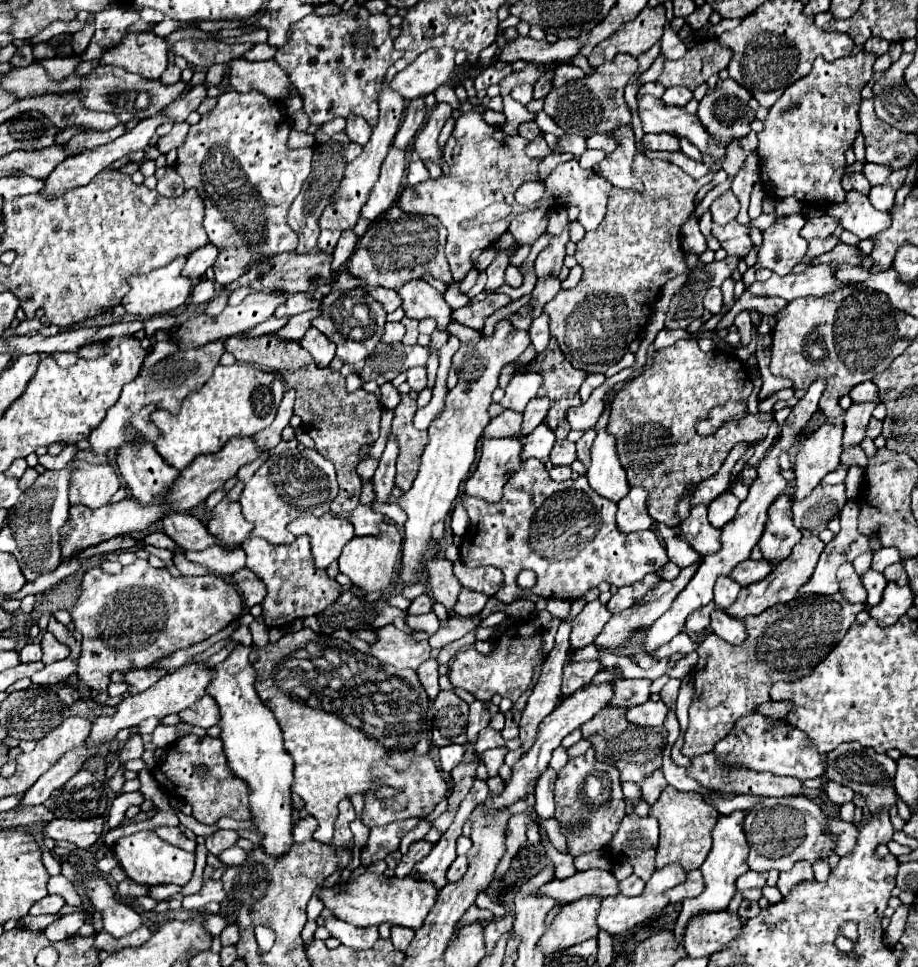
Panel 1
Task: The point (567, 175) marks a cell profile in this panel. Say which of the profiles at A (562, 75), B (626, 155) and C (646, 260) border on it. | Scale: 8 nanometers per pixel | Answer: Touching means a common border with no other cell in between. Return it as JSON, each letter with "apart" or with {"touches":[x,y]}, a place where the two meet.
{"A":"apart","B":{"touches":[603,176]},"C":{"touches":[605,211]}}

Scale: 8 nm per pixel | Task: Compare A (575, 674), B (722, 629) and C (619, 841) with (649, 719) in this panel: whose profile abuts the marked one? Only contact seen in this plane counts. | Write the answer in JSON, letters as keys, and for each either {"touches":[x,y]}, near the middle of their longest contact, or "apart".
{"A":"apart","B":"apart","C":"apart"}

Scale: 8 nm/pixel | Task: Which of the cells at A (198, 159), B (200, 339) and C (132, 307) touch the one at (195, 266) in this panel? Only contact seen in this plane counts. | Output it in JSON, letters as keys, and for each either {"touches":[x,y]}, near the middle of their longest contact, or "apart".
{"A":{"touches":[218,251]},"B":"apart","C":{"touches":[183,273]}}

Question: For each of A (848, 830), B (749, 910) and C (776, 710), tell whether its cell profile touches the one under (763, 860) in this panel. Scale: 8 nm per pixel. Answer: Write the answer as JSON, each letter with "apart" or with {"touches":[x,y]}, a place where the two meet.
{"A":{"touches":[833,833]},"B":"apart","C":"apart"}

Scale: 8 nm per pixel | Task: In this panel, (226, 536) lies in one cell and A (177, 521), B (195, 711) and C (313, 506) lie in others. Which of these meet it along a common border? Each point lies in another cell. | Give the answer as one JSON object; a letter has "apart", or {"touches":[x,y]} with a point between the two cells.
{"A":{"touches":[211,533]},"B":"apart","C":{"touches":[245,518]}}

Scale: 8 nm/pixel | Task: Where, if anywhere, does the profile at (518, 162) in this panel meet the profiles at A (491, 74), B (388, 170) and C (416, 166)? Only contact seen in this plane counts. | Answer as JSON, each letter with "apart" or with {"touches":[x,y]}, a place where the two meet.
{"A":"apart","B":{"touches":[399,194]},"C":{"touches":[417,184]}}

